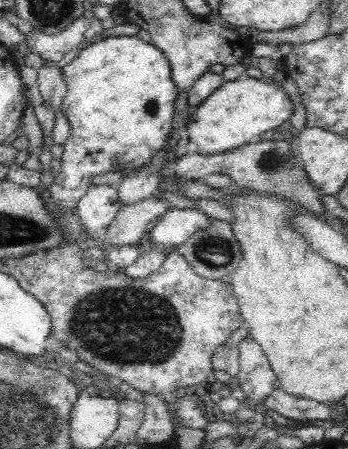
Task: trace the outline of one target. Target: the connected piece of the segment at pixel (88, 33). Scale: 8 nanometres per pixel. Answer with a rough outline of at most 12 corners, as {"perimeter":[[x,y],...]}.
{"perimeter":[[81,16],[59,33],[33,29],[29,52],[58,62],[81,43],[92,44],[105,29]]}

